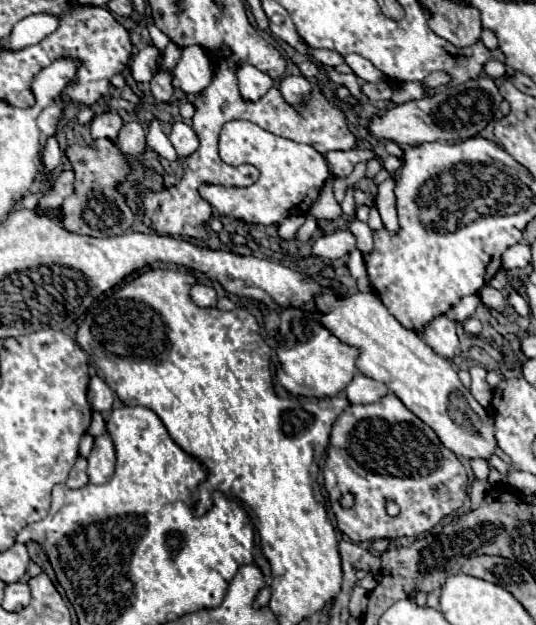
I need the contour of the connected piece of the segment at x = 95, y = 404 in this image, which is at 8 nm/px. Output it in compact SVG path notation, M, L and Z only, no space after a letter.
M95 375L95 377L91 379L91 383L89 383L87 399L89 399L89 403L91 403L93 411L99 411L99 413L109 413L109 411L111 411L111 405L113 405L115 395L113 395L111 387L109 387L103 379L99 379L99 377Z

